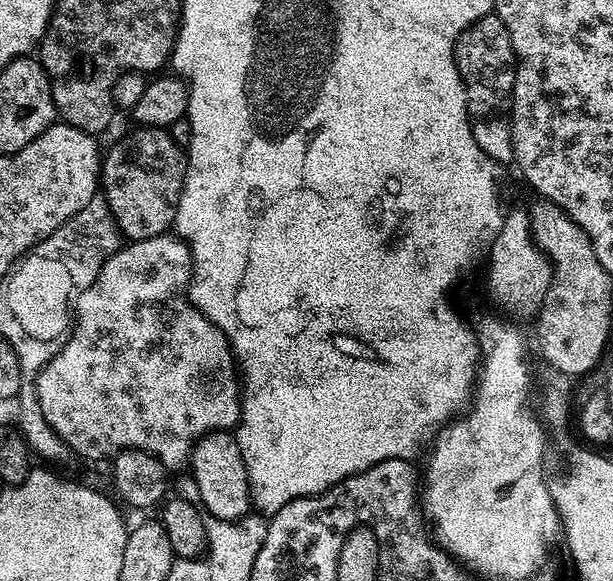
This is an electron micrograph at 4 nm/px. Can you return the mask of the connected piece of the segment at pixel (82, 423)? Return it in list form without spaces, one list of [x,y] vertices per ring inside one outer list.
[[[168,234],[156,235],[150,239],[139,239],[122,246],[120,251],[105,262],[93,284],[87,290],[80,292],[75,303],[77,324],[74,325],[69,340],[65,344],[64,342],[60,344],[61,352],[58,355],[56,352],[35,375],[37,404],[41,406],[41,415],[49,422],[54,433],[60,439],[65,440],[74,452],[78,451],[79,454],[86,455],[93,461],[104,460],[101,447],[109,447],[109,443],[121,443],[121,423],[137,423],[137,415],[141,415],[141,407],[149,407],[149,399],[157,399],[157,407],[165,407],[165,411],[173,411],[173,407],[177,407],[177,399],[181,399],[181,403],[189,403],[189,415],[193,415],[189,423],[201,423],[205,433],[217,433],[222,429],[236,428],[241,417],[241,399],[239,394],[237,395],[237,383],[233,380],[235,352],[230,344],[229,336],[221,332],[220,326],[206,312],[190,303],[187,294],[191,282],[190,275],[188,247],[180,239],[170,237]]]

